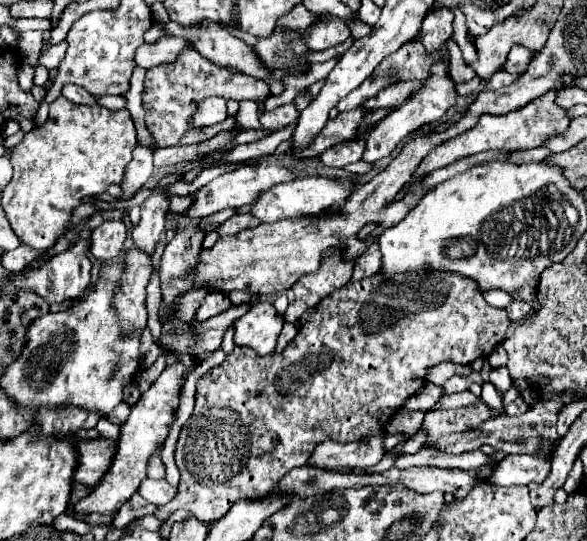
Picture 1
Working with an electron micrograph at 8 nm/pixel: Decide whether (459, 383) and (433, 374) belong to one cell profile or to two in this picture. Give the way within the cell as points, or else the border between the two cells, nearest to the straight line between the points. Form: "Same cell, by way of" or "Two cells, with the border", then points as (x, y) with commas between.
Two cells, with the border (443, 385), (444, 382), (446, 382), (446, 380), (449, 380), (452, 376), (454, 376), (454, 374), (466, 375), (468, 377)

